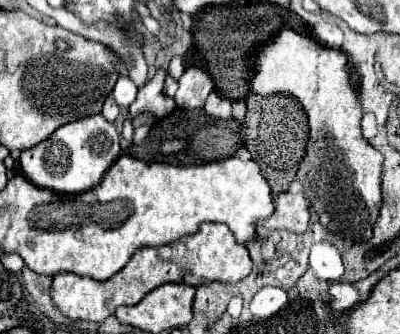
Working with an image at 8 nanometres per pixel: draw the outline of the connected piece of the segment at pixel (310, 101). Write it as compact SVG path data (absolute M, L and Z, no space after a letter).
M282 28L280 34L264 44L256 52L256 62L254 62L254 76L250 80L250 92L256 92L260 96L270 96L270 94L290 94L294 96L302 108L306 110L308 116L308 126L310 126L310 140L306 146L306 156L300 162L296 180L302 184L306 198L314 206L314 212L320 218L320 224L330 230L338 232L346 244L356 244L356 242L368 242L376 216L380 214L378 202L382 206L382 162L384 156L372 148L366 138L362 136L360 130L360 120L362 120L362 106L358 102L356 92L350 86L348 80L348 70L346 70L346 54L340 50L326 48L310 38L304 38L296 34L290 28Z

